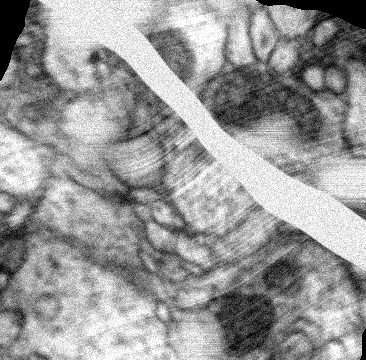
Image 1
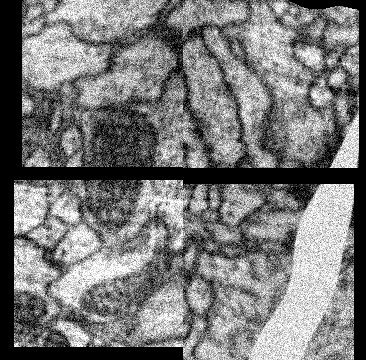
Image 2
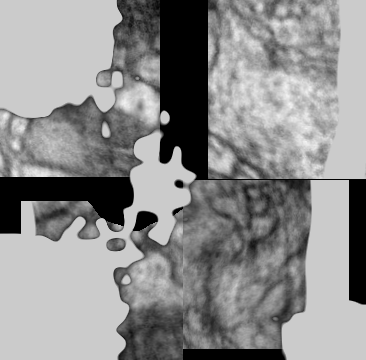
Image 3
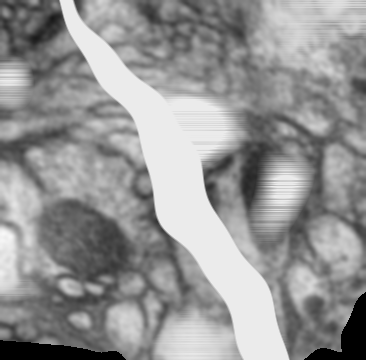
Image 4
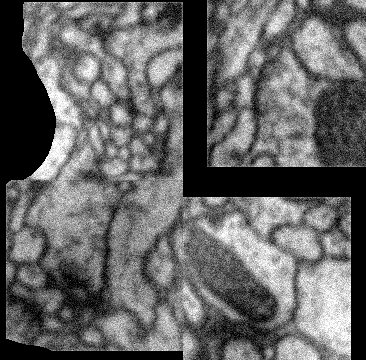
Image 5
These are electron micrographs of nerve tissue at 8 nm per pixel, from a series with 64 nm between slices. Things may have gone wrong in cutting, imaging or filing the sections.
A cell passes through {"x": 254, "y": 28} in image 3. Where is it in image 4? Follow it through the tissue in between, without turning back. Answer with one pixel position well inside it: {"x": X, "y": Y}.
{"x": 207, "y": 6}

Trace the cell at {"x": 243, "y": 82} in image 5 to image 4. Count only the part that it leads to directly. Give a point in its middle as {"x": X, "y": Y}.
{"x": 99, "y": 124}

